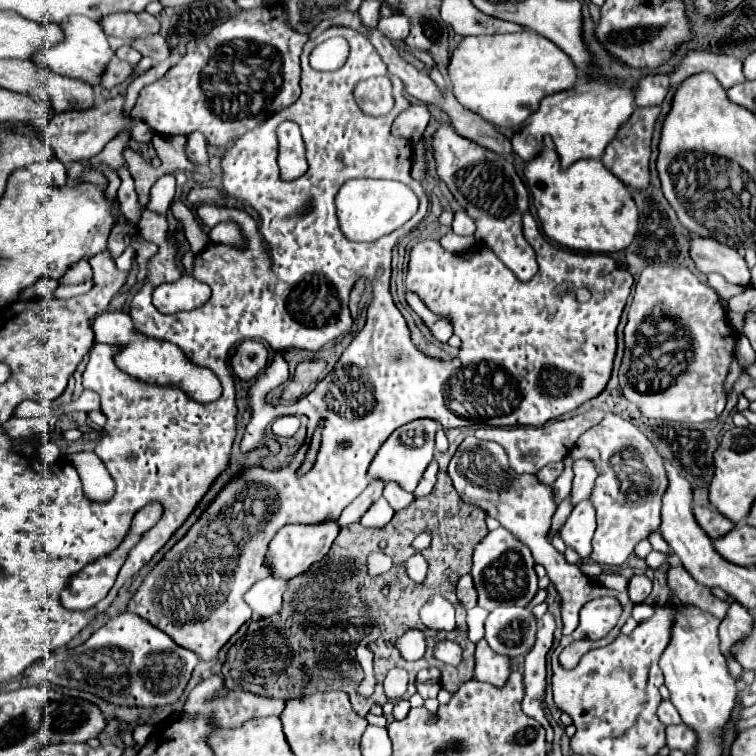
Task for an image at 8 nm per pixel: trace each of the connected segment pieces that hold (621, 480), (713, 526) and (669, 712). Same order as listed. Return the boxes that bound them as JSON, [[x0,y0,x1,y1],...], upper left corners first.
[[572,412,668,566],[694,508,734,540],[658,700,680,726]]

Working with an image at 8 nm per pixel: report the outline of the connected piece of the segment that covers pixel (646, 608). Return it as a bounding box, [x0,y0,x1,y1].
[632,604,654,622]

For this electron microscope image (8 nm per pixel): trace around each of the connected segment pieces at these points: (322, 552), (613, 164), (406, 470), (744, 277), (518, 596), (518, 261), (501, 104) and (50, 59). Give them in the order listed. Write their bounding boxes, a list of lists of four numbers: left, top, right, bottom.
[[268,520,340,580],[602,106,662,188],[368,418,438,492],[690,236,752,288],[472,528,538,612],[432,124,538,280],[448,32,576,128],[38,16,114,86]]

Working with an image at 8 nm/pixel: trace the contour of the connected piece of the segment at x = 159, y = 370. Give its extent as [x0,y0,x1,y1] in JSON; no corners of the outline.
[92,312,222,402]

